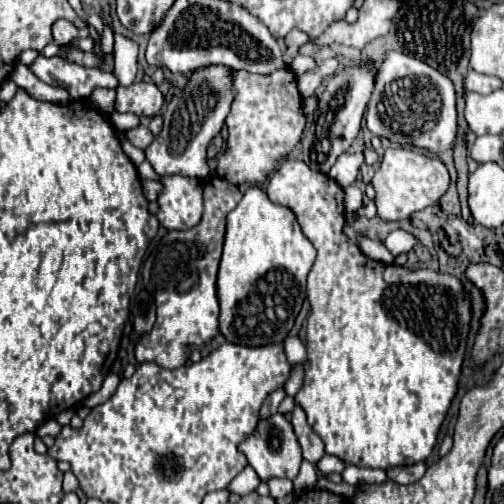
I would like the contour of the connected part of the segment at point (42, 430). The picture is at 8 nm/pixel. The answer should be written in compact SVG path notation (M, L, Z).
M55 419L46 420L36 431L36 435L43 438L46 435L57 437L61 432L62 427Z

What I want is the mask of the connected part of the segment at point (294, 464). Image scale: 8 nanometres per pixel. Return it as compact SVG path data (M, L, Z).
M274 413L266 419L260 419L256 425L256 431L244 439L238 449L246 455L248 465L252 465L252 469L258 473L258 477L262 481L270 479L270 477L288 477L294 479L298 475L302 457L300 457L300 445L294 437L292 431L292 423L282 415L282 413Z

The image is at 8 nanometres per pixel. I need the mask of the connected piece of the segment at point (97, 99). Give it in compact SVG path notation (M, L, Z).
M98 87L94 89L94 93L90 95L90 99L102 107L104 111L112 113L114 111L114 101L116 101L116 89L104 89L104 87Z

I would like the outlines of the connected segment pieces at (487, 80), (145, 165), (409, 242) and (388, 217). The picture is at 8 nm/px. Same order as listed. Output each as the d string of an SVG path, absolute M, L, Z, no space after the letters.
M470 71L466 77L466 89L474 91L474 93L486 95L486 93L492 93L500 87L502 87L502 79L498 79L498 77L488 77L488 75L482 75L476 71Z
M147 160L137 166L137 171L140 178L159 179L164 183L164 191L158 195L160 211L156 213L160 225L164 225L166 229L192 229L194 225L200 223L200 217L202 217L202 183L198 177L180 177L180 175L160 177Z
M394 229L394 231L390 231L390 235L386 237L386 241L384 241L384 245L386 245L386 249L396 257L396 255L400 255L400 253L404 253L404 247L416 247L416 243L418 243L418 239L412 235L412 233L408 233L408 231L404 231L404 229Z
M390 147L384 153L380 167L374 173L372 185L376 189L376 207L382 221L400 221L414 213L414 209L424 209L434 205L448 189L450 175L446 165L436 157L426 157L418 151L404 147Z

